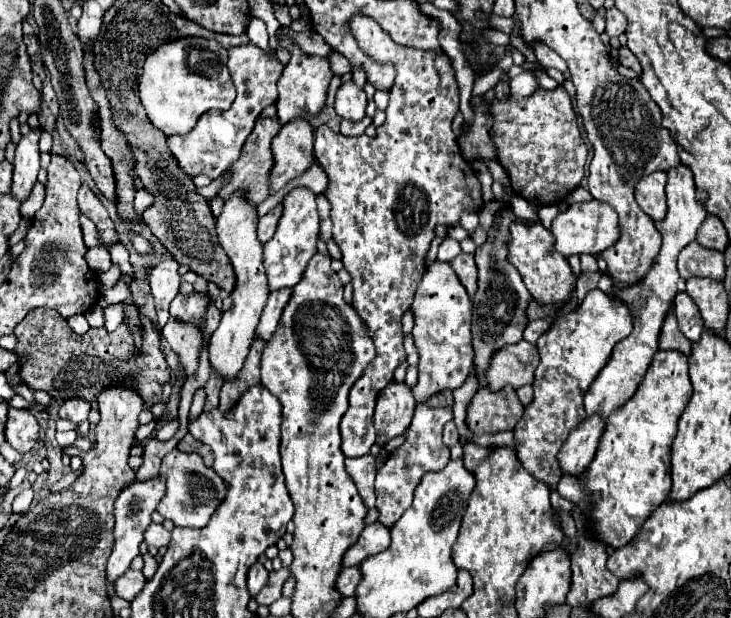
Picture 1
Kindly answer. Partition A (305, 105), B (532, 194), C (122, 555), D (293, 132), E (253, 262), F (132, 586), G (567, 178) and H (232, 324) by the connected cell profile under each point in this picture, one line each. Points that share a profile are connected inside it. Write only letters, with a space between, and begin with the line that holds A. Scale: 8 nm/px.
A
B G
C
D
E H
F

